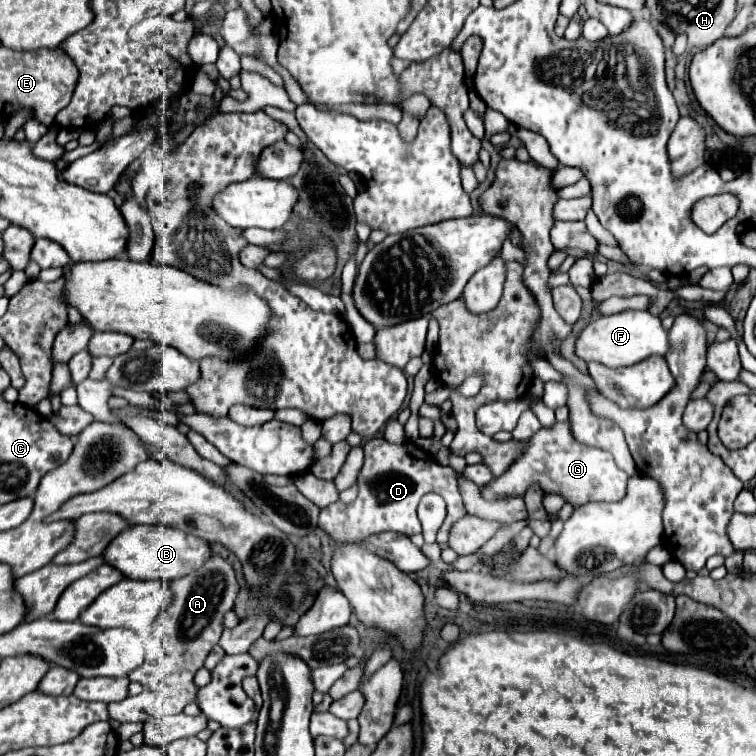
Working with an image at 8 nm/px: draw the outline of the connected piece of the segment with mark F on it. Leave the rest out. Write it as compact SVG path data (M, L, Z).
M626 310L612 316L602 316L588 324L576 340L576 356L590 362L602 362L610 368L632 366L650 356L666 356L670 350L668 330L662 326L662 320L650 312Z

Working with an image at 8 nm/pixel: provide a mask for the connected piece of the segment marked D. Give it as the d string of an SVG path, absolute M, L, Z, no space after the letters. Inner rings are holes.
M372 438L364 444L364 466L358 474L358 498L352 504L332 504L320 512L318 526L324 528L332 538L368 538L380 532L400 532L406 536L418 534L420 520L416 516L416 508L420 498L426 492L436 492L446 500L448 516L438 532L438 544L448 544L450 526L456 524L462 516L466 516L466 508L462 502L458 474L450 466L438 464L428 452L424 452L414 442L404 444L388 444L384 438Z

